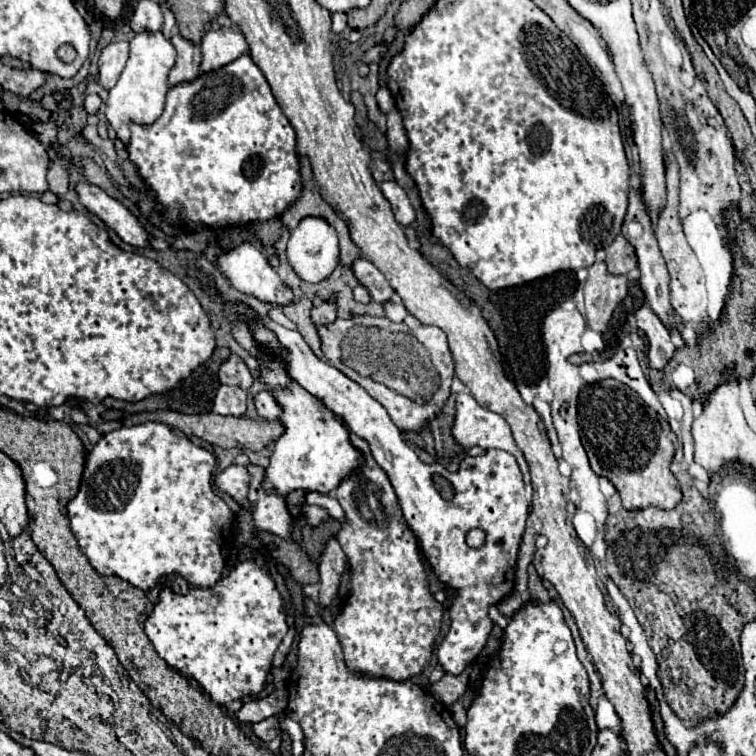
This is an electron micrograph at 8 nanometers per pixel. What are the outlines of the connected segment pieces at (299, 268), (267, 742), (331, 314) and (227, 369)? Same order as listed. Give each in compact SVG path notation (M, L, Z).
M304 218L290 234L286 256L288 256L292 270L304 282L322 282L338 266L338 256L340 256L338 236L334 234L334 228L328 222L322 222L322 218Z
M270 716L270 718L254 724L252 730L272 754L278 754L278 748L280 748L280 724L278 724L276 716Z
M336 296L324 300L320 306L316 306L316 308L312 310L312 322L314 322L316 326L320 326L320 324L330 324L330 322L334 322L334 320L336 320Z
M230 356L218 370L218 378L220 378L220 384L236 384L240 386L242 390L248 390L254 382L248 366L244 364L242 358L238 356Z

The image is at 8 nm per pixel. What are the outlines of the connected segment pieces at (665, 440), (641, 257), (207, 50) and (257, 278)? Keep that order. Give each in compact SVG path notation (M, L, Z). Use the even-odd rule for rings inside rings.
M600 380L584 386L578 398L578 422L592 470L614 484L626 510L644 510L650 506L672 510L680 504L680 484L670 472L676 436L634 390L614 380Z
M630 194L630 206L628 206L628 212L626 212L626 218L624 218L624 224L622 224L622 234L624 238L636 248L636 256L638 256L638 268L640 268L640 286L644 290L644 296L646 296L646 304L656 312L656 316L662 320L662 324L666 324L670 330L674 332L680 332L678 330L678 322L674 318L674 308L670 304L670 298L668 298L668 282L670 282L670 276L668 276L668 270L666 270L666 264L662 260L662 254L658 250L658 244L656 244L656 238L652 234L652 222L650 222L650 216L646 214L646 208L642 206L642 200L638 194Z
M220 28L206 32L200 42L200 48L202 48L200 74L206 74L234 62L238 56L242 56L248 50L248 44L238 30Z
M240 242L236 248L220 252L216 256L216 266L236 290L240 290L248 296L254 296L268 304L280 304L280 306L288 304L292 300L292 290L282 284L282 280L274 272L274 268L268 264L268 260L258 252L258 248L252 242Z

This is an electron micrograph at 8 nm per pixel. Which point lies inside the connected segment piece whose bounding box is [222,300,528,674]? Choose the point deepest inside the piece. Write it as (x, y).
(487, 492)

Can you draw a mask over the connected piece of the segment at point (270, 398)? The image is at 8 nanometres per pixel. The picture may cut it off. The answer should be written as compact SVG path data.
M264 390L256 396L256 408L258 408L260 418L264 418L264 420L276 420L282 414L282 408L280 408L276 396L268 390Z

